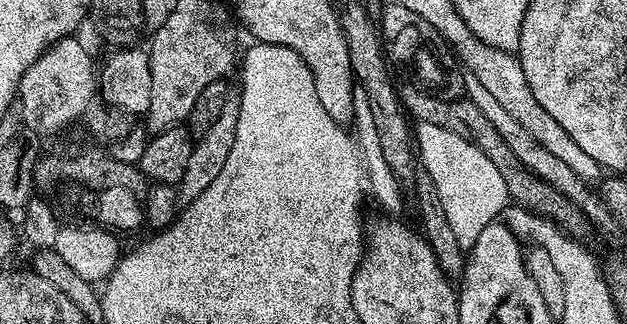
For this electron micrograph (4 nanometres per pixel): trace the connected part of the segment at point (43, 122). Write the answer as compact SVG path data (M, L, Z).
M69 36L55 42L46 53L38 56L38 60L34 60L34 64L30 64L30 68L26 68L20 81L18 105L23 125L31 133L41 136L56 134L83 116L84 109L92 102L92 97L95 99L98 94L98 70L95 65L92 67L92 62L94 62L93 55L82 49L82 44L78 44L75 36Z

